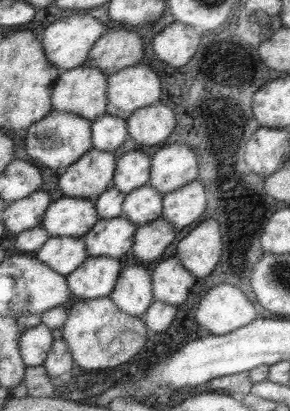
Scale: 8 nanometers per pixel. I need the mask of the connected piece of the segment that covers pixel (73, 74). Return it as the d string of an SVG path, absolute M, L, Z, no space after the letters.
M80 65L60 74L54 83L52 106L62 112L77 113L93 121L106 114L108 76L102 69Z

